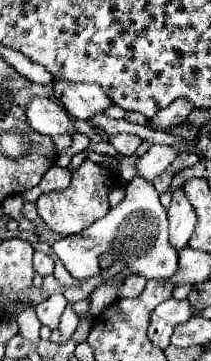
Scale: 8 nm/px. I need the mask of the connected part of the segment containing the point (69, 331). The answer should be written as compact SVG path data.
M68 303L59 324L59 330L61 333L61 339L59 340L60 344L64 344L71 339L77 325L78 323L74 323L72 304Z

